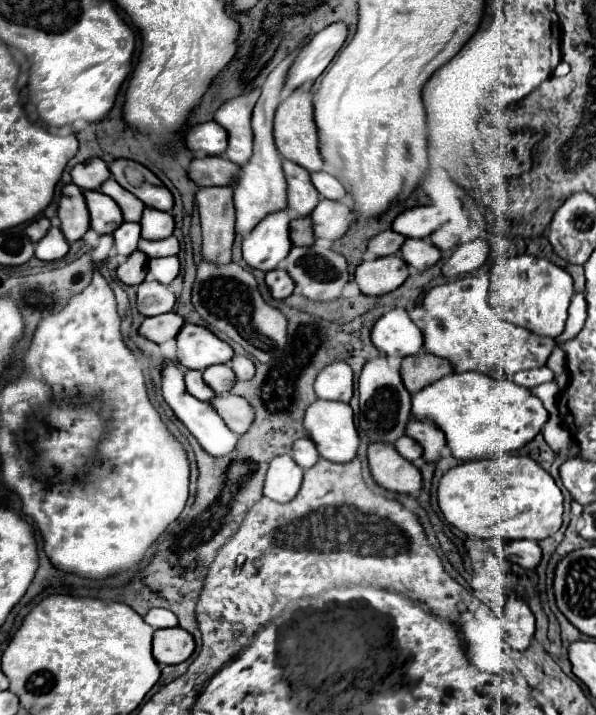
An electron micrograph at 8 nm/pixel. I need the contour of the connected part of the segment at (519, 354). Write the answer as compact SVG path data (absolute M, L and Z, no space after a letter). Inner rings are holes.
M488 273L466 275L464 279L432 287L424 295L424 347L436 357L450 359L458 373L478 371L496 379L510 381L518 371L546 365L546 359L554 349L554 339L536 335L524 327L498 319L486 301L488 281Z

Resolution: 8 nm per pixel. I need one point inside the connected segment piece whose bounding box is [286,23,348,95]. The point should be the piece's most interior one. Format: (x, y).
(314, 58)

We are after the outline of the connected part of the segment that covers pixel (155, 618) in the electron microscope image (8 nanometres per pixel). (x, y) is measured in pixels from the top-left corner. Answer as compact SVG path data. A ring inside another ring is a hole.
M150 609L144 615L144 621L152 629L166 629L166 627L176 627L178 625L178 619L168 609Z

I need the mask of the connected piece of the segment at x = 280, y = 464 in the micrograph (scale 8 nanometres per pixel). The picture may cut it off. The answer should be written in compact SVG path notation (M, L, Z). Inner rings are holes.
M290 455L274 457L264 479L264 497L278 503L294 499L302 483L302 473L304 469L298 467Z

